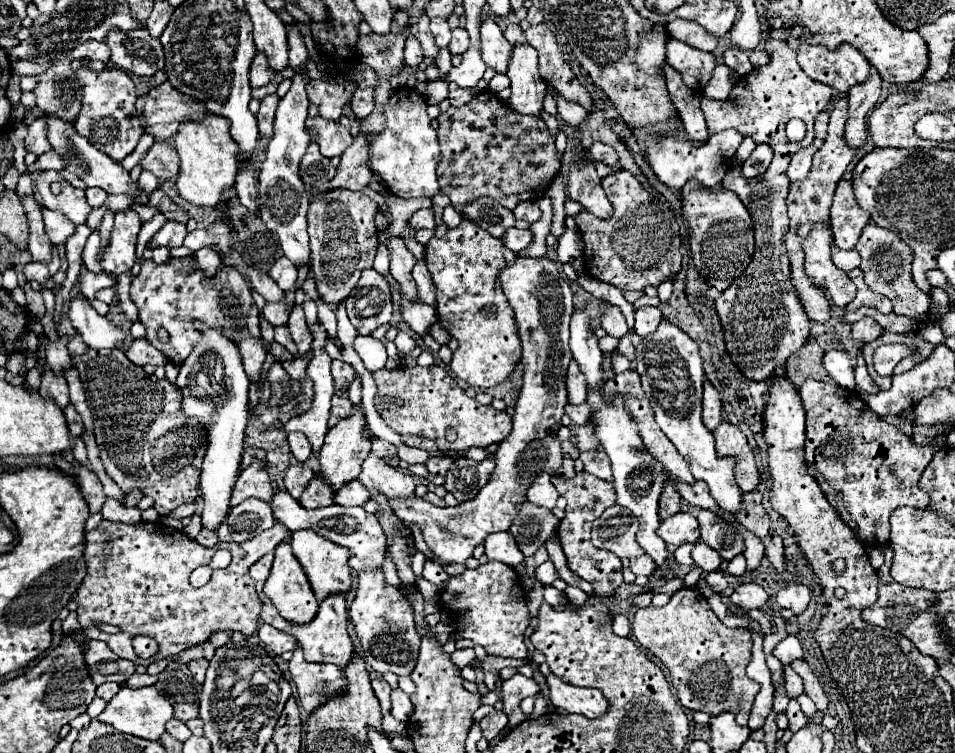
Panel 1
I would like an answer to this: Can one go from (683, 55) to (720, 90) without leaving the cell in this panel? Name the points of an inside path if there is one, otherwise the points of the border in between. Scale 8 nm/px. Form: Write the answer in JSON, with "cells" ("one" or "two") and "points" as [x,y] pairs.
{"cells":"two","points":[[702,94],[704,88],[707,88],[708,82],[712,78],[712,72],[714,71],[714,68],[717,64]]}

